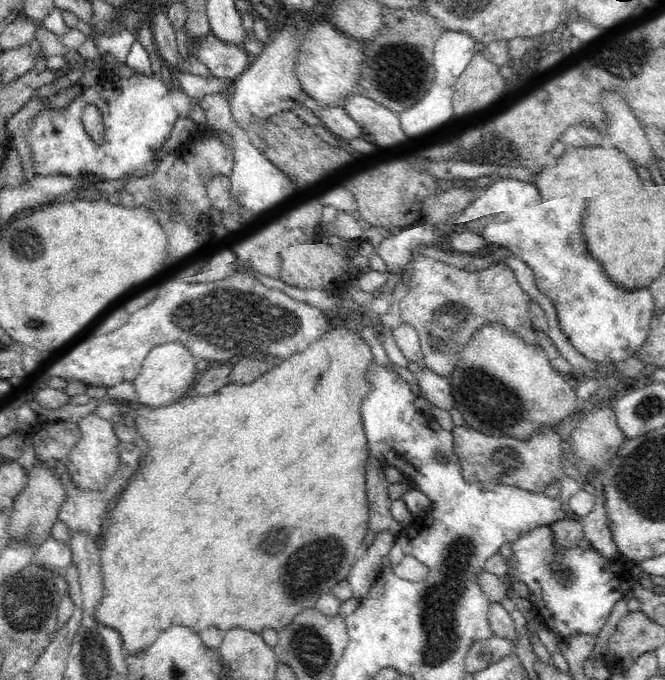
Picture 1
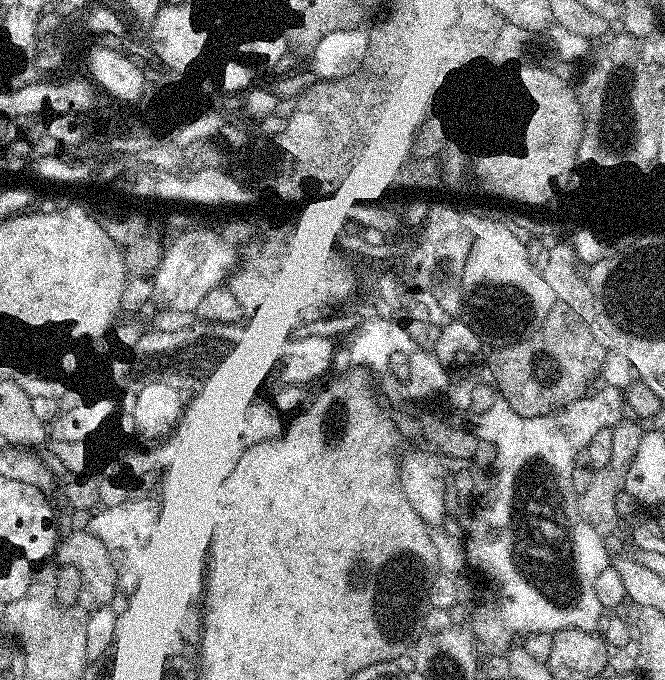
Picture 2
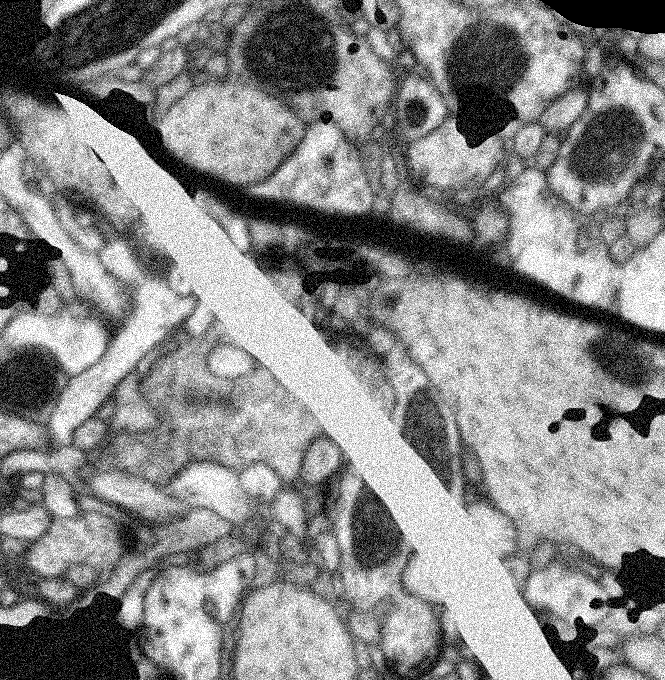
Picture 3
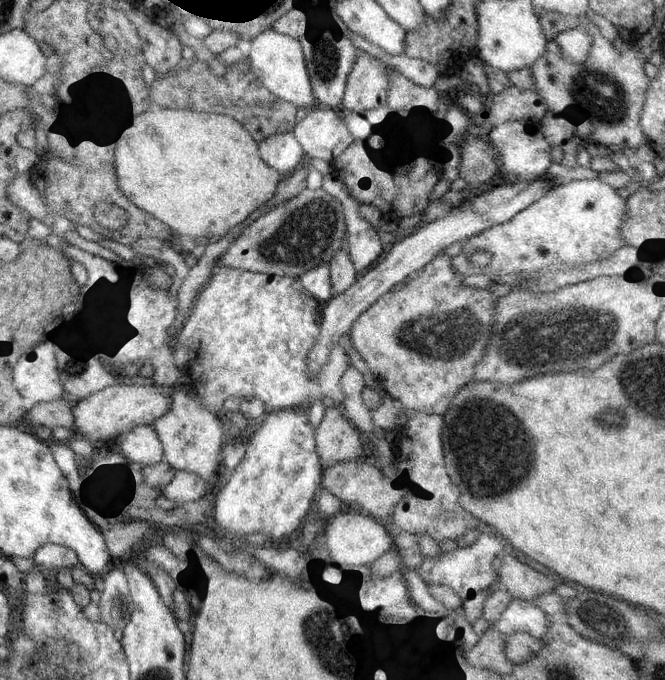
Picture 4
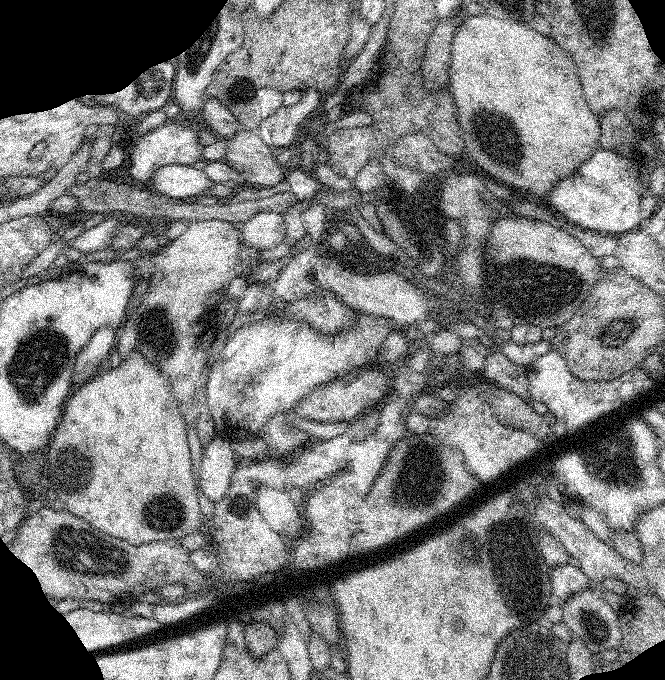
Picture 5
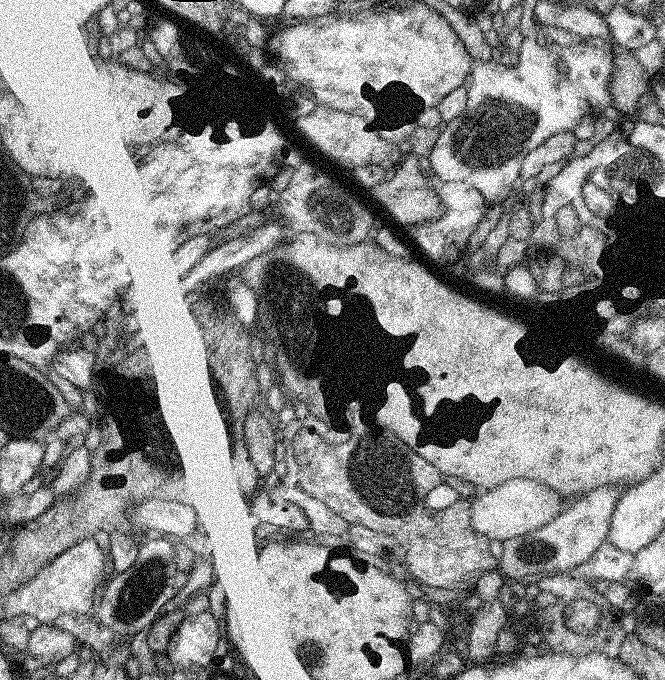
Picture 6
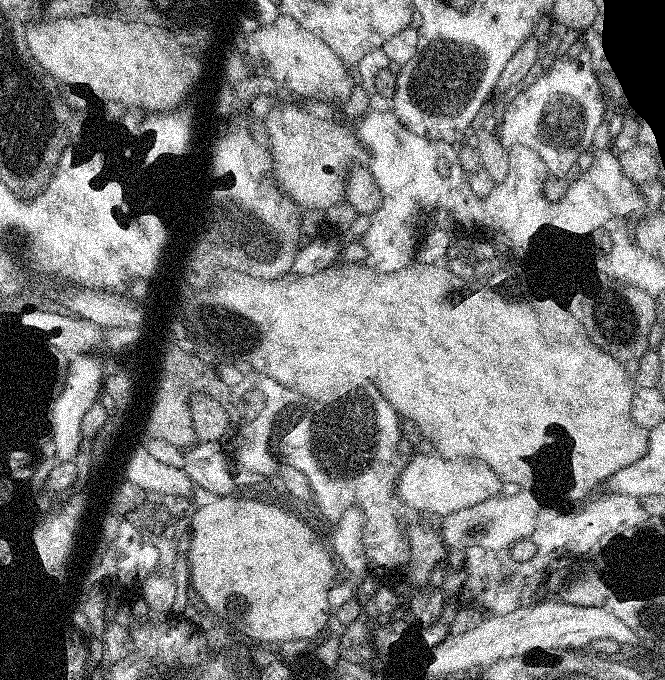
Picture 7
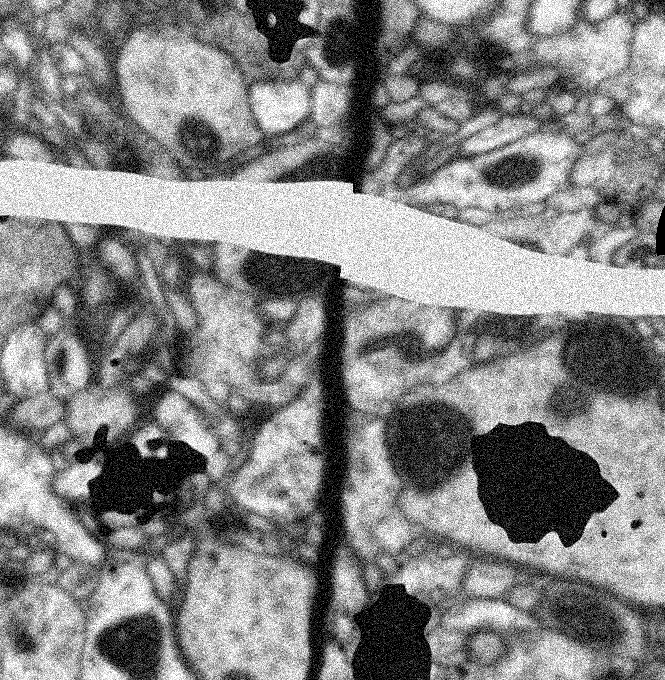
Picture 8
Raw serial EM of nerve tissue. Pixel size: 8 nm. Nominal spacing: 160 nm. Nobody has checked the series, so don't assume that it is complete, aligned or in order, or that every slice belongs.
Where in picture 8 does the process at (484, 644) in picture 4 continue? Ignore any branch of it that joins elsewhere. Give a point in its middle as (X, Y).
(446, 647)

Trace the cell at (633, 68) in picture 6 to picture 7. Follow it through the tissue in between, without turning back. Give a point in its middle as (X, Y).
(574, 7)

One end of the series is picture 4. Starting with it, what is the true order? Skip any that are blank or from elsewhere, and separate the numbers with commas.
4, 8, 5, 2, 1, 3, 7, 6

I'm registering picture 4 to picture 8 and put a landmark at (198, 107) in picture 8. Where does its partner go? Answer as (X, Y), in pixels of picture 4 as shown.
(201, 175)

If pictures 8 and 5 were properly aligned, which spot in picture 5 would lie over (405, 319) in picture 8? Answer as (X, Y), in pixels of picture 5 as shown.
(519, 430)

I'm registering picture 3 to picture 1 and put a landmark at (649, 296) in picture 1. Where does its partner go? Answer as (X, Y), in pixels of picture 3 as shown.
(312, 119)

